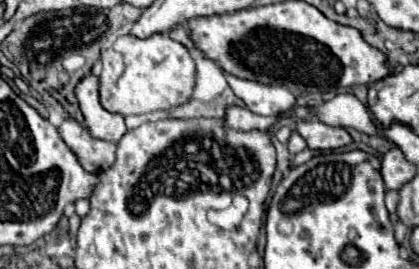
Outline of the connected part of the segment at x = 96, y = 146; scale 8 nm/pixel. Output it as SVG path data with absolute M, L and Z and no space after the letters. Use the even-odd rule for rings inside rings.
M73 119L63 121L59 133L61 139L67 143L67 147L77 155L83 169L87 169L87 173L101 173L115 163L117 145L93 139L89 131L81 127L77 121Z

